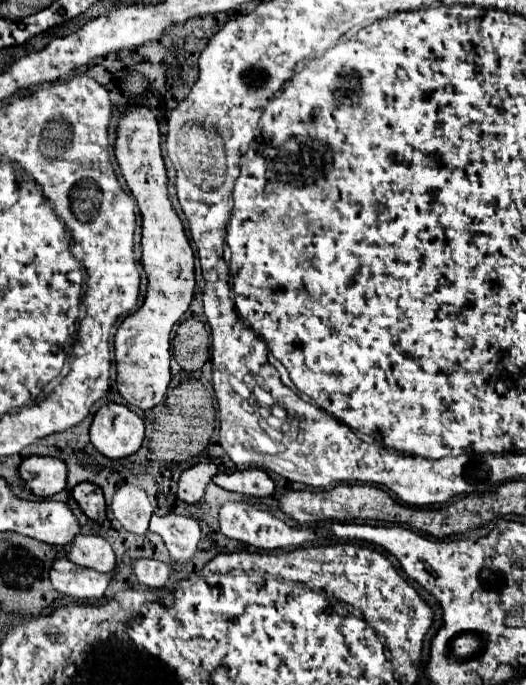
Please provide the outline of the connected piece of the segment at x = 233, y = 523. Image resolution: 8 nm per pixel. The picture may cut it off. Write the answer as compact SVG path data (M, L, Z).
M225 503L219 511L221 533L259 549L295 547L295 529L249 503Z

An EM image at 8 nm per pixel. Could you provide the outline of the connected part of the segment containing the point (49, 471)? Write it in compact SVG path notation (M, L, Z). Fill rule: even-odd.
M29 455L21 461L17 471L23 487L37 497L51 497L65 489L67 467L59 459Z

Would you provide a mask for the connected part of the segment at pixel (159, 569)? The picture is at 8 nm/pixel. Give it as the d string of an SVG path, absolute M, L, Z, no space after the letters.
M135 559L135 561L131 561L131 569L133 569L135 577L139 581L145 581L145 585L151 589L163 587L169 577L169 567L165 563L151 561L151 559Z

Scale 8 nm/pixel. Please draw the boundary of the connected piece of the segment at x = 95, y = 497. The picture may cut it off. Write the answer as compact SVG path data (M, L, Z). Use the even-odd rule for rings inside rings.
M79 483L77 487L71 489L71 497L75 499L75 503L81 507L81 511L97 521L103 523L105 521L105 513L107 513L107 505L103 499L103 491L93 485L93 483Z

